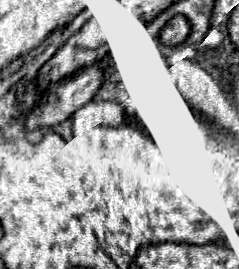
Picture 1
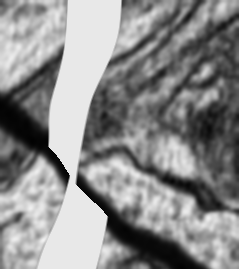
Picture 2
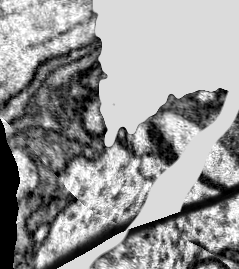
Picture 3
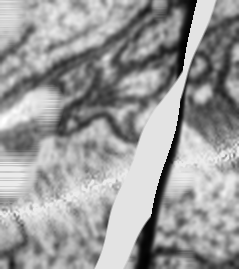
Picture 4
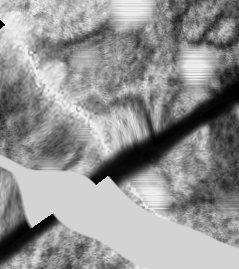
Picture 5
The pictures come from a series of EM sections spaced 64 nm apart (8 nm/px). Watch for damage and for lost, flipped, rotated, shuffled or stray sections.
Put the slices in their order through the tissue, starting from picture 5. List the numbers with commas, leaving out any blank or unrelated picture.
5, 2, 4, 1, 3

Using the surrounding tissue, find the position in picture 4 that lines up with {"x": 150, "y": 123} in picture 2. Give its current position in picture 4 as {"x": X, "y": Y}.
{"x": 148, "y": 97}

